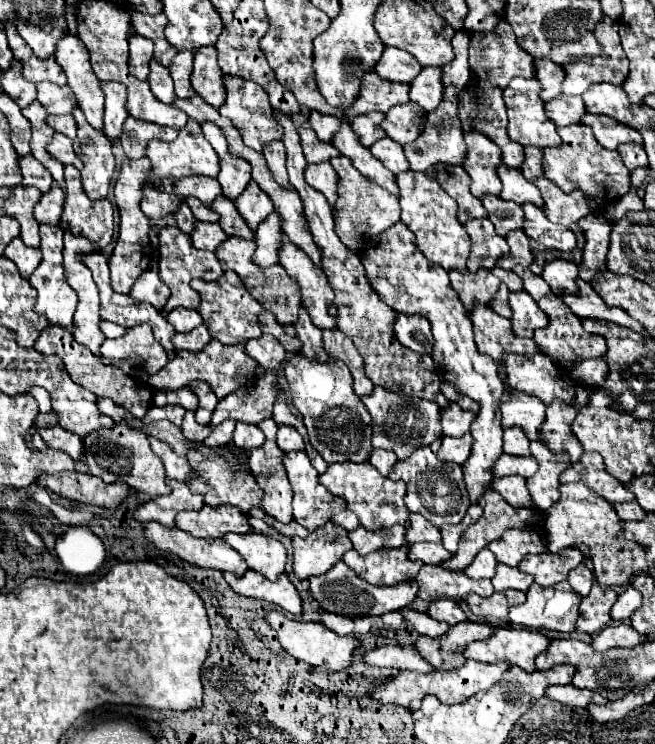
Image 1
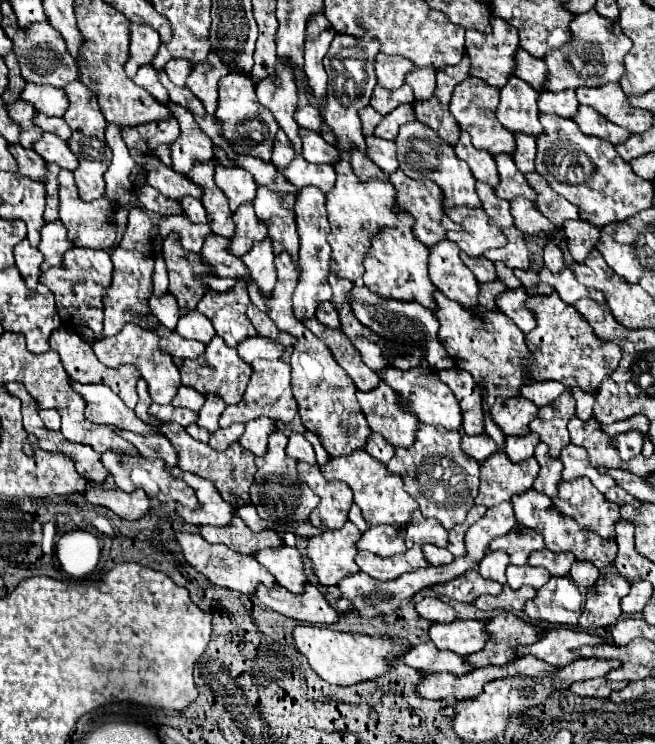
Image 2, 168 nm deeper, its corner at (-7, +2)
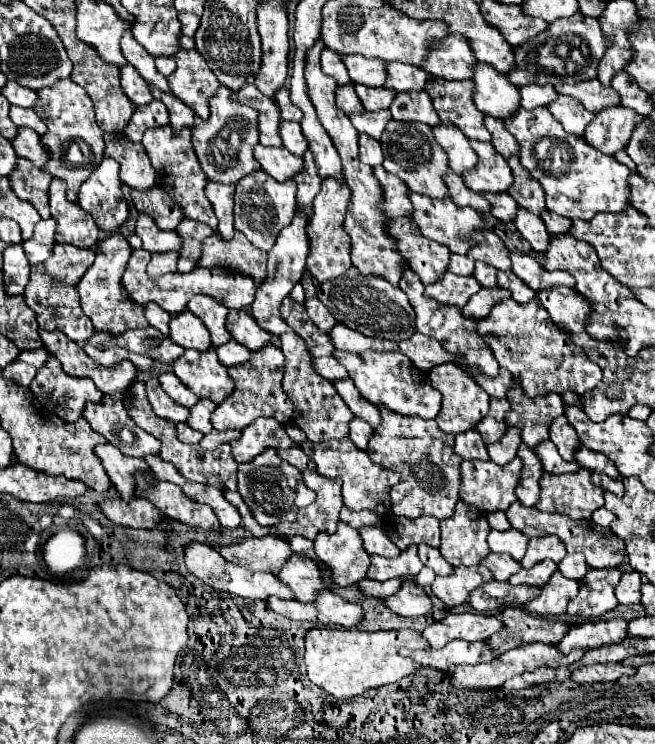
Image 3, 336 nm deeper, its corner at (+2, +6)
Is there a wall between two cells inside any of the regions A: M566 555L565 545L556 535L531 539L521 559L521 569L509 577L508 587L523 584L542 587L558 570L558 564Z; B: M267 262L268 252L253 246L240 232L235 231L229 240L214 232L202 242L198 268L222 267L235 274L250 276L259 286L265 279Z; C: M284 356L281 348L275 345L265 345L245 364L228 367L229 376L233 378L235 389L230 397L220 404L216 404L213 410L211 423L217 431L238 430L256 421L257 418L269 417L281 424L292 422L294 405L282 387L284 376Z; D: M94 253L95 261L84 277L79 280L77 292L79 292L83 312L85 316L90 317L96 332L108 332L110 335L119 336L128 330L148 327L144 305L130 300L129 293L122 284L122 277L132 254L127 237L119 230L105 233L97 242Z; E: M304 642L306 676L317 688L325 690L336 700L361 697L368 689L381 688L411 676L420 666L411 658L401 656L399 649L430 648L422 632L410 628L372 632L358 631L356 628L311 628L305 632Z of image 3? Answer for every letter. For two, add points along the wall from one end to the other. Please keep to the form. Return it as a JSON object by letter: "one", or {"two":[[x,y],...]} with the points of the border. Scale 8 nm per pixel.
{"A":{"two":[[557,564],[553,560],[543,559],[528,567],[521,566]]},"B":"one","C":"one","D":"one","E":"one"}

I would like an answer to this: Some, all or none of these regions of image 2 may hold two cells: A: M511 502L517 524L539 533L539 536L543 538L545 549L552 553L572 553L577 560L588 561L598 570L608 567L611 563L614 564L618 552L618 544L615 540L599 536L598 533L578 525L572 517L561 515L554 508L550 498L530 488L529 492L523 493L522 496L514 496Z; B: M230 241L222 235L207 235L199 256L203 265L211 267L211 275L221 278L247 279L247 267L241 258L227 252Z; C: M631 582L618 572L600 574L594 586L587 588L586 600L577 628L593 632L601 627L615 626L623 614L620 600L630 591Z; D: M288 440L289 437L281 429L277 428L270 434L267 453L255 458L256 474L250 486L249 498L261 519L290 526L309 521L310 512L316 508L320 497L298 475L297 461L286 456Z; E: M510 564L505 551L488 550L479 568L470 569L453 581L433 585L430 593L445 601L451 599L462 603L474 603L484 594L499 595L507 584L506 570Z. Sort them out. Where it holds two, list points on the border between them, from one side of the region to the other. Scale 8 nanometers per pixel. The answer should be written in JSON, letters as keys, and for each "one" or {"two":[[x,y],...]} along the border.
{"A":"one","B":"one","C":"one","D":"one","E":{"two":[[477,569],[484,577],[497,580],[503,585]]}}

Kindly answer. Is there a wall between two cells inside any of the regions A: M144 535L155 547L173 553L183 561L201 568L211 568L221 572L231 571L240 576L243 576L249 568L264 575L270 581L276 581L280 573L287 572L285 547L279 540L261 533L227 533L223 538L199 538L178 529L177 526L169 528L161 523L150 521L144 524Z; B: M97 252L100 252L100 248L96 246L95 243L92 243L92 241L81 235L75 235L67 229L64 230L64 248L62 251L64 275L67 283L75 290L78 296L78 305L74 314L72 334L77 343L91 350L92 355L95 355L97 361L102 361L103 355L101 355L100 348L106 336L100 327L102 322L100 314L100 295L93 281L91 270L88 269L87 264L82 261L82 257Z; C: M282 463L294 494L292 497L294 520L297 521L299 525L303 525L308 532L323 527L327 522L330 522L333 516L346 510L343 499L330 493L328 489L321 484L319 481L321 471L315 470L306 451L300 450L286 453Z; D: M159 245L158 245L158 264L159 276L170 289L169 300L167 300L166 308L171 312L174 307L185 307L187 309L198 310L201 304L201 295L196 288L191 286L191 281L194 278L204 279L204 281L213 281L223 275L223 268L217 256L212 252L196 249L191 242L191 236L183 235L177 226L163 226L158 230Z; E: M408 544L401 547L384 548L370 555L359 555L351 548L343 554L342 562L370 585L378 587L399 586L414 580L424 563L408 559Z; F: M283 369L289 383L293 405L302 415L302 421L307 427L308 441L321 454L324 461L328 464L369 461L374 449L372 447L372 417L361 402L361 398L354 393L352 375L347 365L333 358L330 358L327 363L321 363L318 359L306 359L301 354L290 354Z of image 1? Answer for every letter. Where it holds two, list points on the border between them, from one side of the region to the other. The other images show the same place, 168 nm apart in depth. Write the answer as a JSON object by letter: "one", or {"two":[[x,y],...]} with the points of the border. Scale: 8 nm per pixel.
{"A":{"two":[[222,538],[243,559],[248,567]]},"B":"one","C":"one","D":"one","E":"one","F":"one"}

